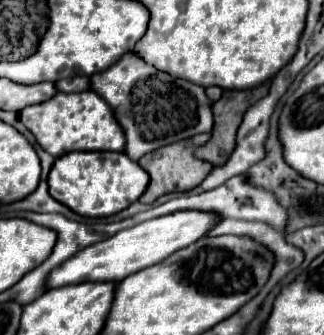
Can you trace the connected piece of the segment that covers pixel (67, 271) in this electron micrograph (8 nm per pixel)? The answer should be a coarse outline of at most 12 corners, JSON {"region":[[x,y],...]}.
{"region":[[208,212],[120,230],[48,274],[48,288],[124,280],[200,240]]}

